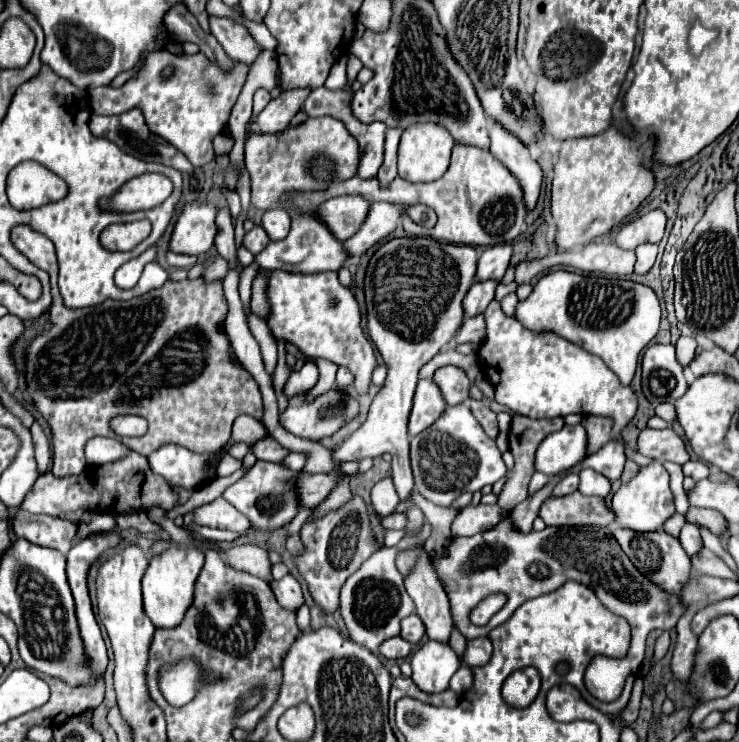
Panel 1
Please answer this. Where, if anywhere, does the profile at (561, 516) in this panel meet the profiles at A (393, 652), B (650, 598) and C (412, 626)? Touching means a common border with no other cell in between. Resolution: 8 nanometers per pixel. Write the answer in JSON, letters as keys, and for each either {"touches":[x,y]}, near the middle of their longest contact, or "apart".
{"A":"apart","B":{"touches":[578,525]},"C":"apart"}

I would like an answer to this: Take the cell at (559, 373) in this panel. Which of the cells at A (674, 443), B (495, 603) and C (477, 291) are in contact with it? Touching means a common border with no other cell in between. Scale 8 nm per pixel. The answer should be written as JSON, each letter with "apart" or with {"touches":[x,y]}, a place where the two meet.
{"A":{"touches":[644,455]},"B":"apart","C":{"touches":[488,305]}}

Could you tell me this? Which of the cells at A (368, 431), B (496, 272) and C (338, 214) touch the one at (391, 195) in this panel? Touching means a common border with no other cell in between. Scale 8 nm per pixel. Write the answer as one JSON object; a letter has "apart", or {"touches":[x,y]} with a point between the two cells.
{"A":{"touches":[442,241]},"B":{"touches":[498,244]},"C":{"touches":[346,193]}}

